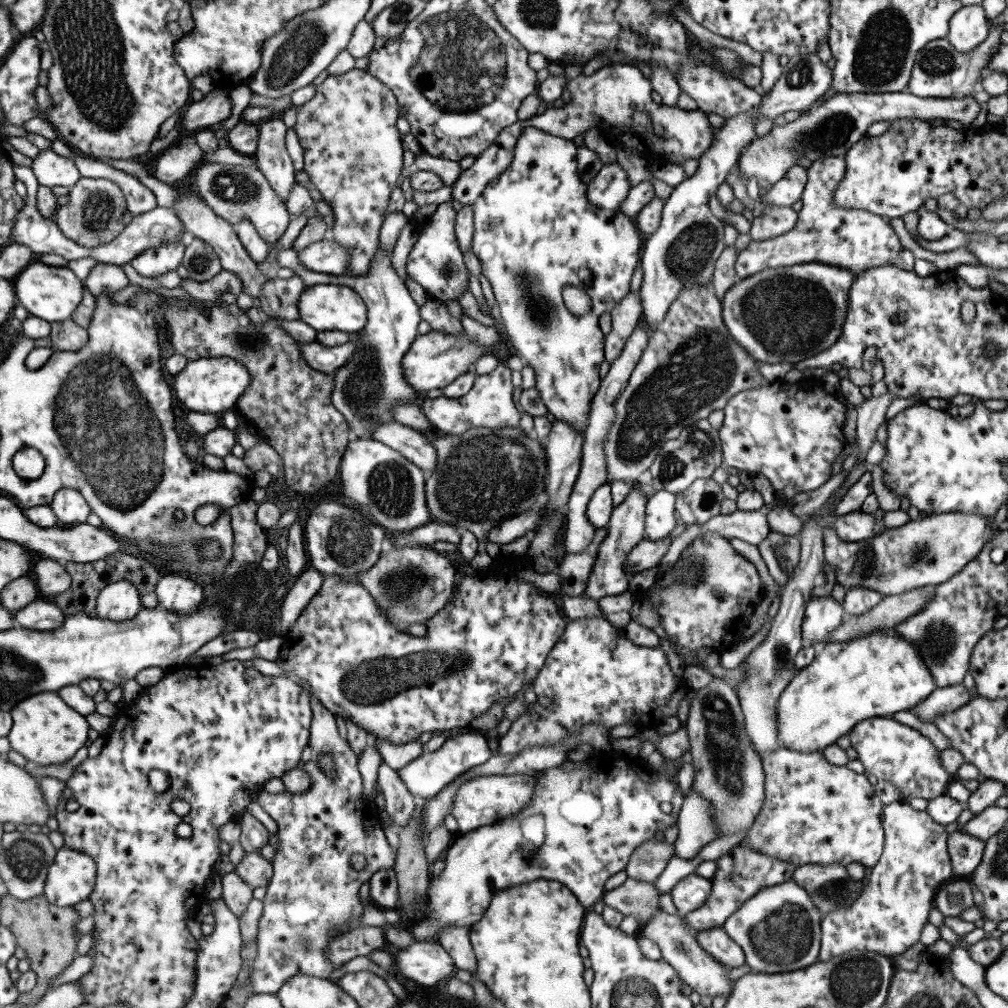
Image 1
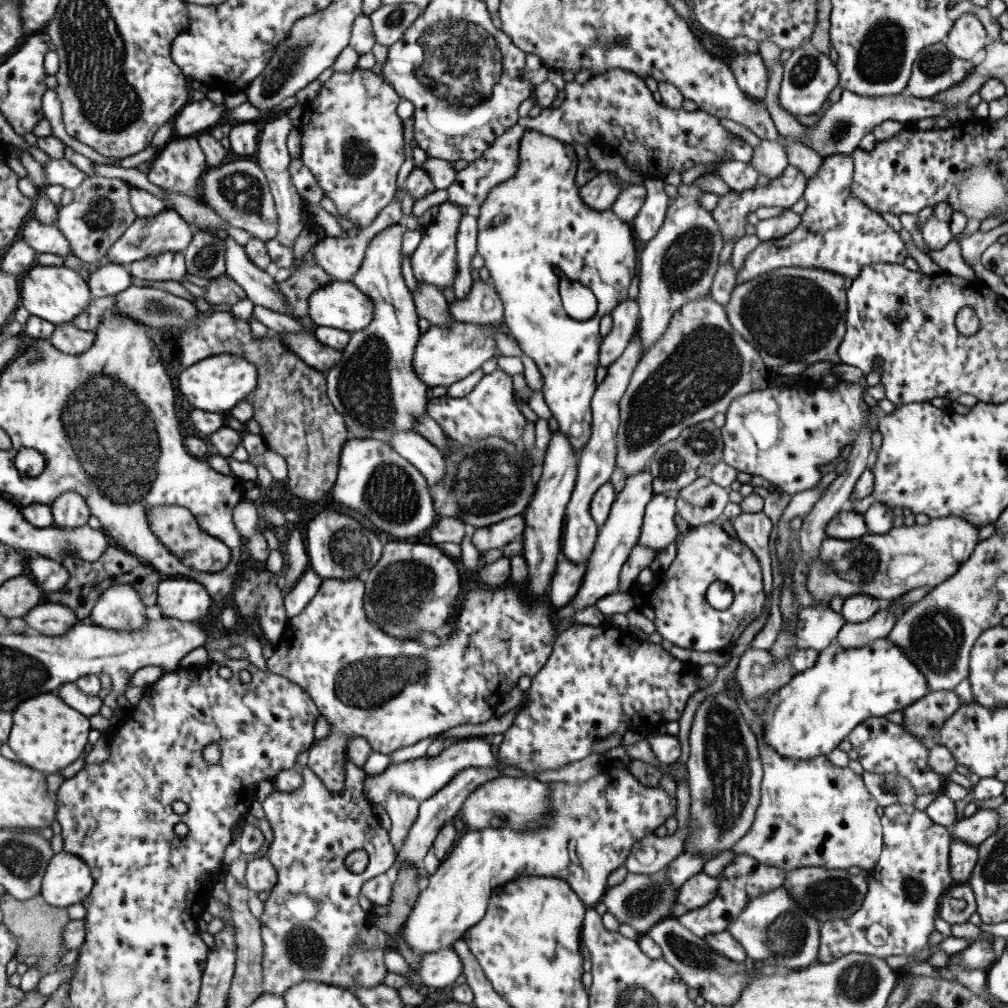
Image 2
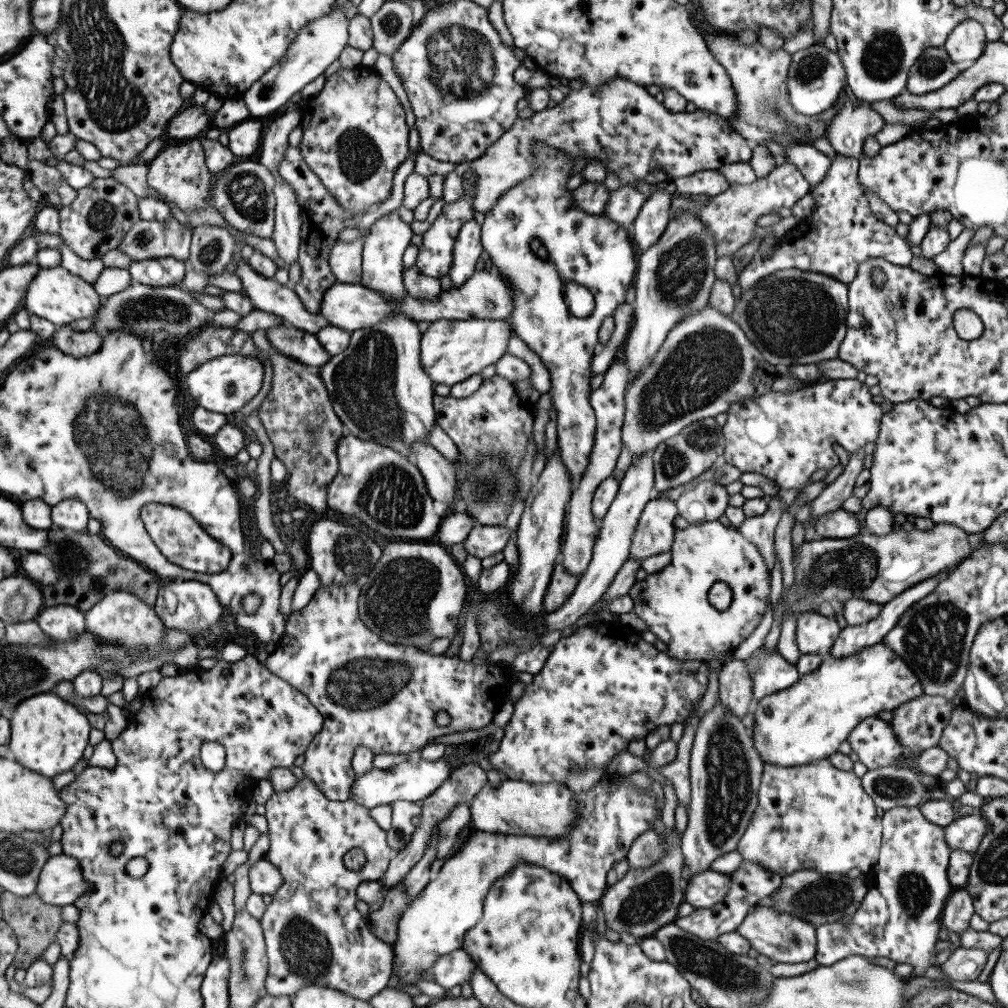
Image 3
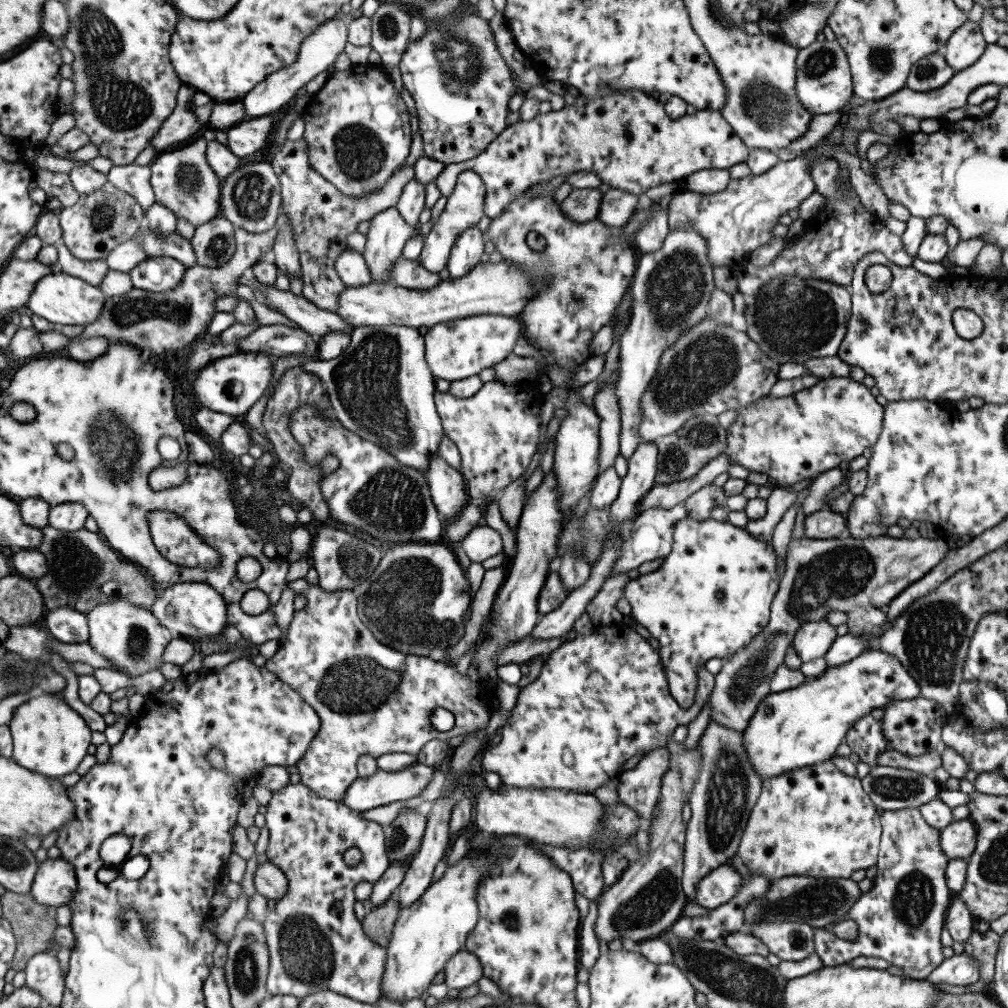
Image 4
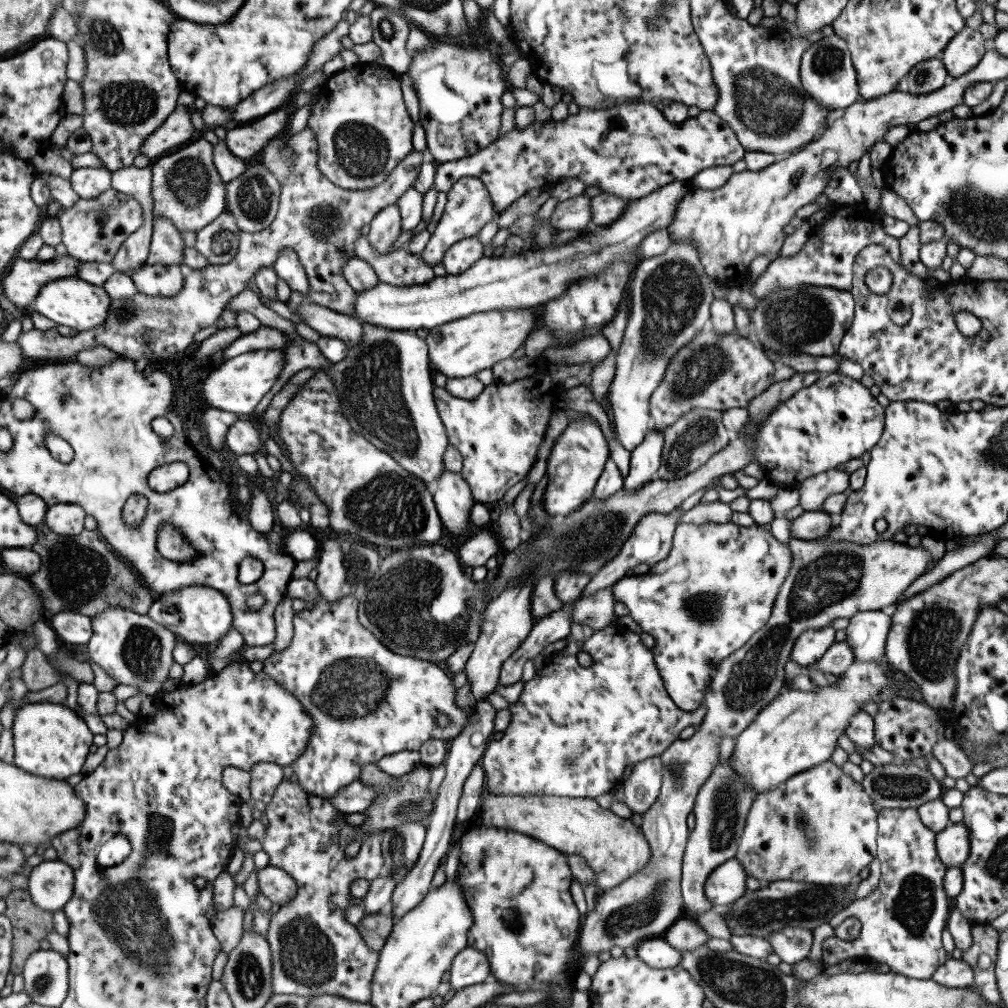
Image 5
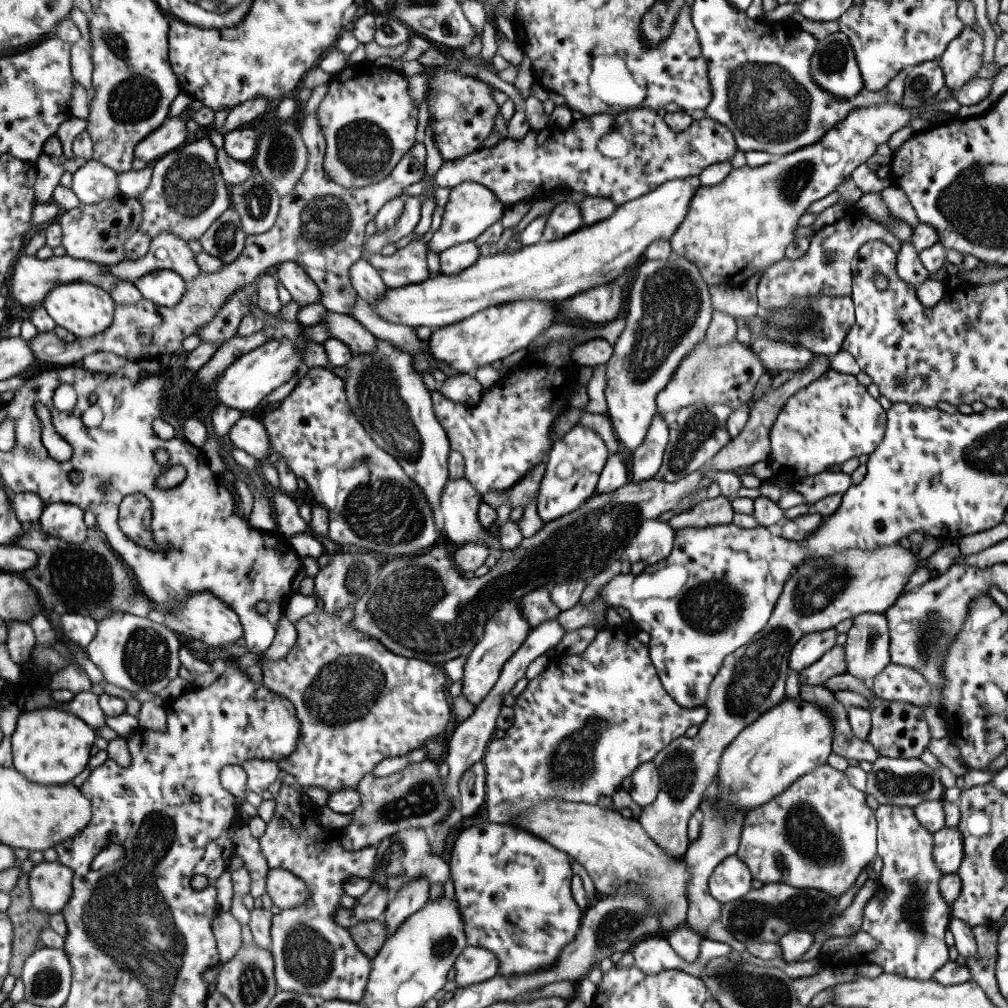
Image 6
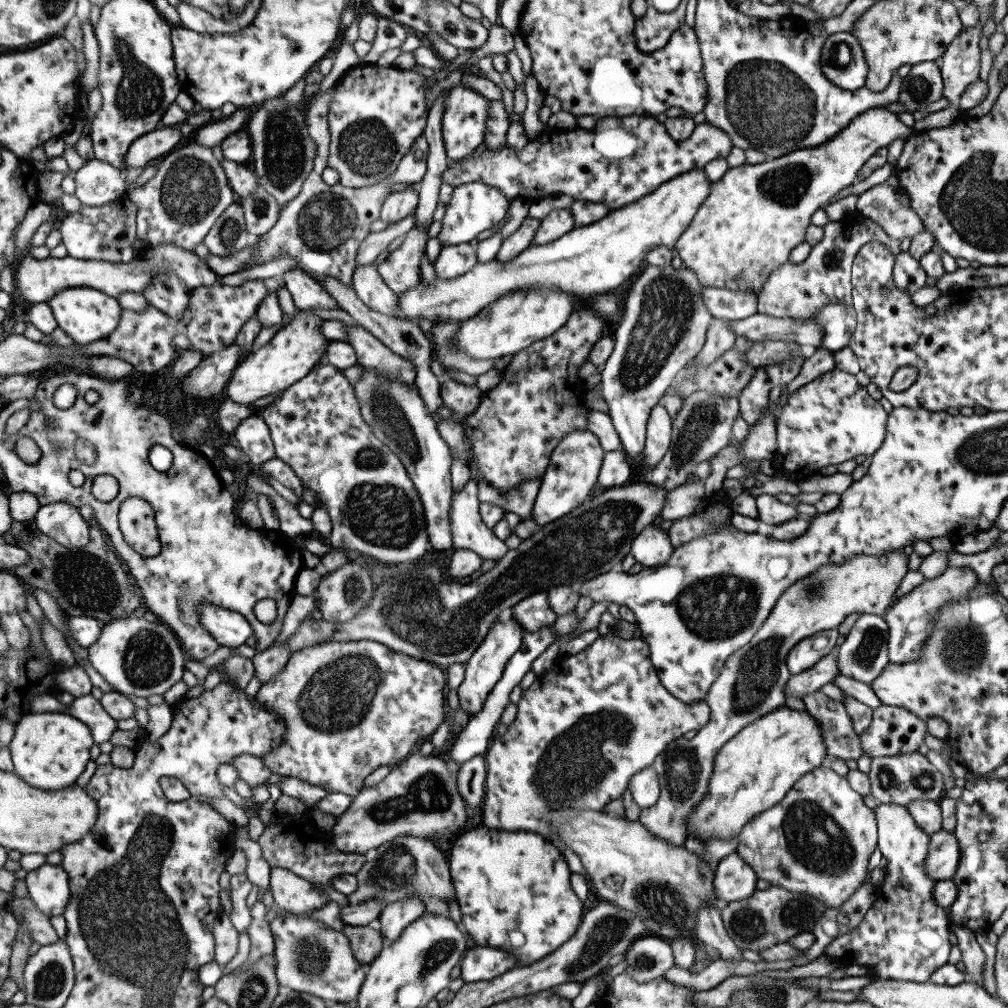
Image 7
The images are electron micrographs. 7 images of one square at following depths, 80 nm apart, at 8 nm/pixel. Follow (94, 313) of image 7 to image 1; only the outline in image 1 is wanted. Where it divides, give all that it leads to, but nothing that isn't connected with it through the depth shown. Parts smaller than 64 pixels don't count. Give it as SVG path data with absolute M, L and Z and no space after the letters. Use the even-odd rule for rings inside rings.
M40 261L31 263L15 280L18 304L21 304L30 315L46 322L64 322L73 316L73 312L83 302L86 283L83 282L68 266L51 266Z

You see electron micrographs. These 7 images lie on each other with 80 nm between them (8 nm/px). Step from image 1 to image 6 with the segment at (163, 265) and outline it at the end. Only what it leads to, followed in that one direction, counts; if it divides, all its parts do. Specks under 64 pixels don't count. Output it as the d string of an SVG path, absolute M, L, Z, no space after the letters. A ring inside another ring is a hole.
M158 268L135 280L142 298L155 306L171 308L185 292L184 280L172 270Z

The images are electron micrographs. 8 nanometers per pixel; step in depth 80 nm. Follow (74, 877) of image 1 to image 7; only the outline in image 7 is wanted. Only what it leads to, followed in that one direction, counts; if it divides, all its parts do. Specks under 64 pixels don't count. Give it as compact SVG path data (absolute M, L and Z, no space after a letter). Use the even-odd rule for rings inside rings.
M43 864L38 870L28 872L26 876L29 894L44 913L51 916L64 916L69 901L72 900L72 887L69 872L61 865Z

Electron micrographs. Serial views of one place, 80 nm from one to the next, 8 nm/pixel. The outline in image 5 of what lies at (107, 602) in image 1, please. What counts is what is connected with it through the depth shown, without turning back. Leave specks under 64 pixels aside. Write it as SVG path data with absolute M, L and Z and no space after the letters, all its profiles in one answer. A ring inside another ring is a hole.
M116 606L93 617L95 633L88 642L92 662L101 666L120 684L141 686L143 682L165 682L173 664L171 650L175 646L175 634L168 627L155 624L148 614L137 614L129 607Z

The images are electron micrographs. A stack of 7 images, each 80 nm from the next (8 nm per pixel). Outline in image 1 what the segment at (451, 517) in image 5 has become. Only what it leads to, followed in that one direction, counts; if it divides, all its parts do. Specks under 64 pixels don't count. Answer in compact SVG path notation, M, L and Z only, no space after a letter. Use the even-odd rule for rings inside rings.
M397 421L382 422L374 428L371 439L397 451L402 458L409 460L422 471L433 470L437 465L435 450L426 435Z

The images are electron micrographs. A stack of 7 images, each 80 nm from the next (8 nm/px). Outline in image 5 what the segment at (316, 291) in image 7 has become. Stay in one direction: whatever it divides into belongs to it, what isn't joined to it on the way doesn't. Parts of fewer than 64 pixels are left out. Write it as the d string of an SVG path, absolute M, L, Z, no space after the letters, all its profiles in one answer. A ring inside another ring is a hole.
M282 248L271 267L276 277L283 280L290 290L295 290L304 297L307 296L309 281L297 255L292 250Z

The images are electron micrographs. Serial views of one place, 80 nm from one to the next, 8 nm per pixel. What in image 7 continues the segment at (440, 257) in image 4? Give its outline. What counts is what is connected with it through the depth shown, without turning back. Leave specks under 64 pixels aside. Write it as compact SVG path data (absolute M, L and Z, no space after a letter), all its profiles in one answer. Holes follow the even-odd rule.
M468 182L454 187L452 196L447 203L444 215L440 220L439 238L442 246L475 242L475 236L483 230L489 230L507 214L509 200L498 188L484 182Z

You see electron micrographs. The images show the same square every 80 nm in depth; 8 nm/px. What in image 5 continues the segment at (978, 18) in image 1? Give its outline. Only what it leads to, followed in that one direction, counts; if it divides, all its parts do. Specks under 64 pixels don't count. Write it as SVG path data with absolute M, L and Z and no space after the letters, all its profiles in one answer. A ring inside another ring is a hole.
M964 25L941 51L940 61L948 78L957 78L969 72L981 60L987 45L980 30Z

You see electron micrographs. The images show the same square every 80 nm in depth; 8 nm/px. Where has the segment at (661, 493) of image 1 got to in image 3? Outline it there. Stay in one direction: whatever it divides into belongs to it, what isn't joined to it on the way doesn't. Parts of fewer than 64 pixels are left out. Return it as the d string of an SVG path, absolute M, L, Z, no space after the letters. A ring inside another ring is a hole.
M664 498L648 500L637 519L631 535L628 558L643 560L655 554L669 554L676 528L673 518L678 510L675 503Z

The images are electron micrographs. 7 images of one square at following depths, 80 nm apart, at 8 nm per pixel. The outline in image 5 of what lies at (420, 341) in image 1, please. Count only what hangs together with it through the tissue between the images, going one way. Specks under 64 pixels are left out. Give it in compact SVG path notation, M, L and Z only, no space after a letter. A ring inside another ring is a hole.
M534 308L489 310L471 314L469 317L429 329L424 339L427 358L434 365L433 373L441 374L447 379L467 378L483 368L491 368L495 362L510 358L524 344L527 335L534 328Z

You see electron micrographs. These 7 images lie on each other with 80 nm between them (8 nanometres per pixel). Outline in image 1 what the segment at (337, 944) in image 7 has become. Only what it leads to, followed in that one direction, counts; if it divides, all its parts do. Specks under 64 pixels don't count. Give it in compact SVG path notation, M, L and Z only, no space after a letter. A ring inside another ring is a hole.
M310 696L310 705L312 712L312 719L310 720L309 727L309 740L308 745L316 752L316 758L319 755L329 755L333 759L334 766L334 778L327 778L326 774L319 770L318 760L313 759L304 762L302 769L306 772L308 778L310 778L309 788L306 788L305 792L302 793L286 793L281 792L281 794L267 794L263 790L259 790L257 796L254 798L254 802L257 803L266 814L275 821L277 825L277 840L279 844L274 848L275 854L273 856L273 861L269 863L272 868L272 874L269 878L268 885L265 887L266 893L262 900L262 913L259 917L256 926L256 940L255 946L257 946L256 957L251 962L252 972L249 975L249 980L254 993L265 993L265 994L276 994L276 992L285 984L286 980L289 980L292 976L295 976L298 972L301 974L306 974L307 976L315 976L317 978L328 979L329 974L331 974L331 962L325 958L325 952L327 952L327 943L329 940L335 939L335 931L337 929L343 929L347 924L350 924L352 920L360 918L362 916L362 904L358 900L358 890L359 886L363 882L368 882L369 878L377 873L379 870L392 869L395 861L396 849L391 848L387 844L387 840L384 836L381 824L376 821L377 808L370 804L363 796L362 778L357 770L357 757L353 754L351 748L347 744L346 739L343 737L343 733L340 729L340 724L338 719L333 716L324 706L319 704L316 698ZM353 854L361 854L363 860L365 860L365 867L359 871L355 871L349 867L349 858Z

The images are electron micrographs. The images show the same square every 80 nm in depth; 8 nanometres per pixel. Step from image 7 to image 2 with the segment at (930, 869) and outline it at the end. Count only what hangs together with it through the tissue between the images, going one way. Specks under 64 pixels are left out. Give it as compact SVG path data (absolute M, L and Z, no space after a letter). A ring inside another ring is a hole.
M977 809L969 818L963 817L951 827L950 839L961 841L971 846L978 846L997 830L997 813L995 810Z

